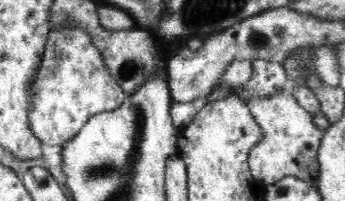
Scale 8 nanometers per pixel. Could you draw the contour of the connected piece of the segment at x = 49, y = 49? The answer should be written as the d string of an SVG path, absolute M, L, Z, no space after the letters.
M72 24L50 30L32 82L31 106L28 106L30 131L41 143L42 167L45 167L56 181L64 183L66 178L61 168L63 145L74 135L78 135L88 118L103 111L115 110L128 97L129 94L112 78L100 50L92 42L92 36L88 32Z

